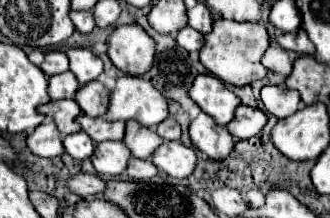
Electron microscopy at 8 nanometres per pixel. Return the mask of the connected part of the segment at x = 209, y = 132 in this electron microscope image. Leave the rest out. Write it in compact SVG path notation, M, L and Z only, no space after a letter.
M200 113L190 123L190 139L196 149L210 159L226 159L234 149L234 139L226 127L218 125L210 115Z

